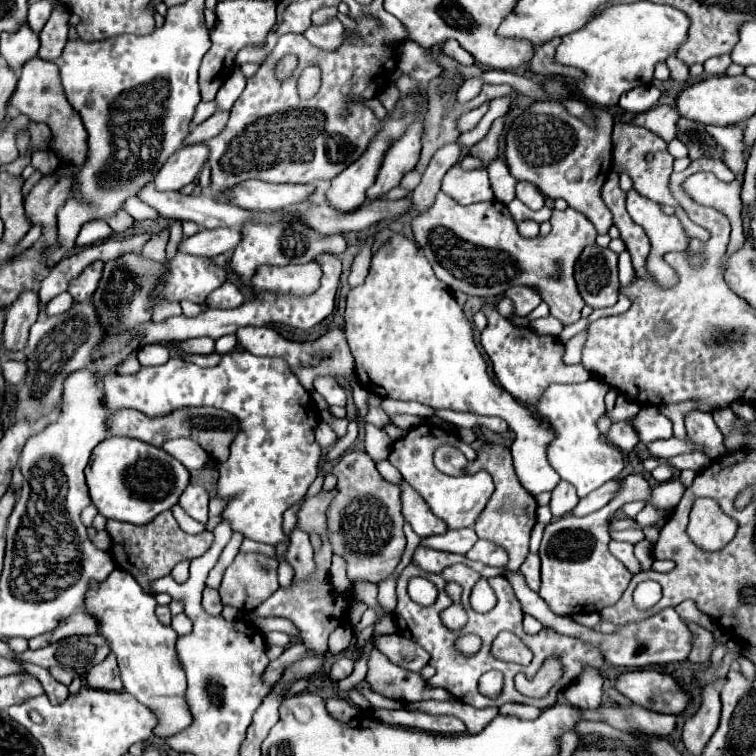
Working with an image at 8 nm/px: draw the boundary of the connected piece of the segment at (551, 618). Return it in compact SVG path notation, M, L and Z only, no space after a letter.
M505 571L505 577L509 579L517 599L521 601L523 605L523 613L535 617L537 621L543 623L543 627L549 627L561 635L569 635L569 637L575 637L575 639L581 639L583 643L589 643L591 647L599 649L603 659L611 665L619 665L619 667L649 667L649 665L663 665L663 663L671 663L671 661L685 661L687 659L687 653L689 653L689 629L685 627L685 623L681 621L681 617L677 615L677 611L673 607L667 607L667 609L661 609L659 613L643 619L643 621L637 621L637 623L625 623L625 625L619 625L615 629L615 633L601 633L597 629L591 629L591 627L585 627L585 625L579 625L575 623L570 616L555 615L551 609L547 609L547 605L543 605L541 597L531 591L523 577L517 573L517 571Z

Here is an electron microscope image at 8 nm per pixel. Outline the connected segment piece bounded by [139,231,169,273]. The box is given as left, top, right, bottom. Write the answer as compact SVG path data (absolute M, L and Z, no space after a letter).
M161 231L159 237L153 237L143 249L141 249L141 257L145 259L151 259L159 265L163 265L163 271L167 273L167 257L165 257L165 245L167 245L167 239L169 239L169 231Z

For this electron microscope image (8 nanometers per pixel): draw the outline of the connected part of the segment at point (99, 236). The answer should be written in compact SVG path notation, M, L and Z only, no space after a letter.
M95 219L87 225L83 225L83 229L77 237L77 247L87 247L87 245L93 245L93 243L99 243L99 241L107 239L109 235L111 235L111 229L109 229L107 221Z

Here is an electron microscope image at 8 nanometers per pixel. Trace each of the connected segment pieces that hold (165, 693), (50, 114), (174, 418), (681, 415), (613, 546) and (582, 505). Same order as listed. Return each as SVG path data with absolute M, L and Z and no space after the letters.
M121 569L111 571L101 583L89 581L83 601L83 609L97 621L99 635L107 639L111 653L117 657L125 691L155 711L159 717L155 735L165 739L185 729L191 723L191 713L183 699L187 685L175 653L177 633L159 623L155 617L155 605L155 597L143 593L139 583Z
M33 57L31 61L27 61L21 69L21 77L17 81L17 87L9 99L9 107L17 109L21 115L27 115L35 123L47 123L51 127L51 131L53 131L51 149L55 151L55 155L59 159L71 161L77 167L81 167L87 161L87 151L89 151L87 131L83 127L81 117L69 105L69 101L61 89L59 69L55 63L39 59L39 57Z
M195 407L195 409L177 409L175 413L167 415L167 417L157 417L157 419L149 419L143 417L143 413L135 411L135 409L119 409L117 413L109 415L109 433L111 435L119 435L119 437L131 437L131 439L139 439L143 443L161 447L163 441L167 439L175 439L175 437L191 437L193 441L197 441L217 463L225 463L229 457L229 445L235 439L239 431L239 419L231 417L227 411L223 409L215 409L215 407Z
M695 401L659 405L659 411L673 421L673 429L675 429L675 437L677 439L683 439L685 437L685 415L691 413L691 411L695 411L695 409L697 409L697 403Z
M611 541L609 543L609 551L629 569L629 573L639 573L641 571L641 563L637 561L637 557L633 555L633 545L631 543L623 543L623 541Z
M617 479L601 485L599 489L591 491L587 497L583 497L583 499L577 503L577 507L571 511L571 515L583 517L583 515L589 515L589 513L593 513L593 511L599 511L603 505L607 505L607 503L611 501L611 497L617 493L617 489L619 489L619 481L617 481Z

